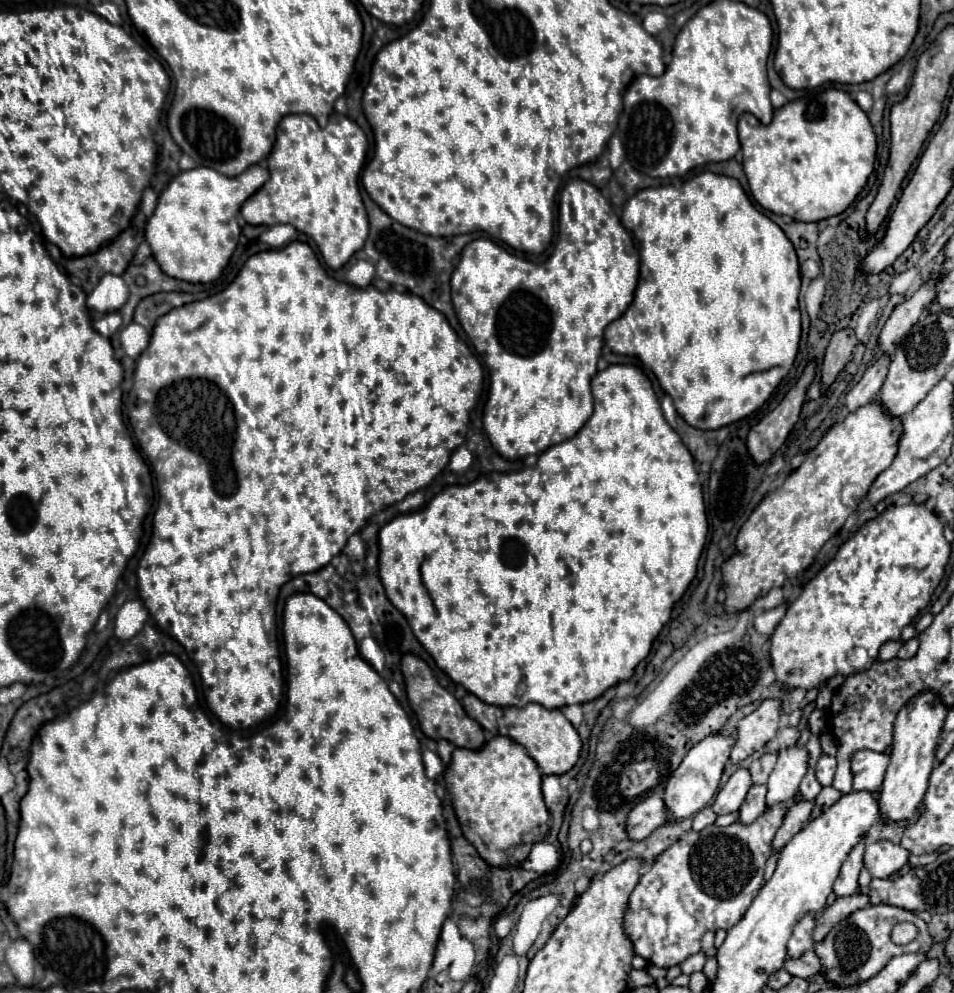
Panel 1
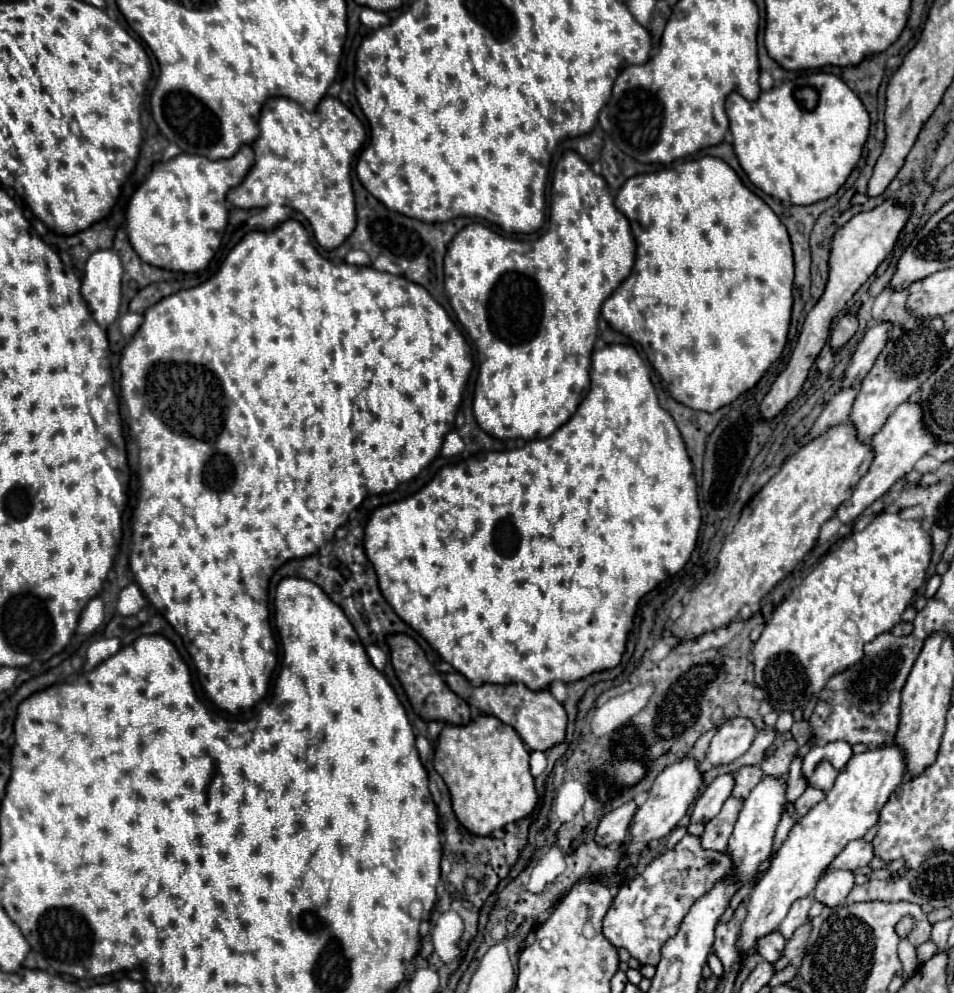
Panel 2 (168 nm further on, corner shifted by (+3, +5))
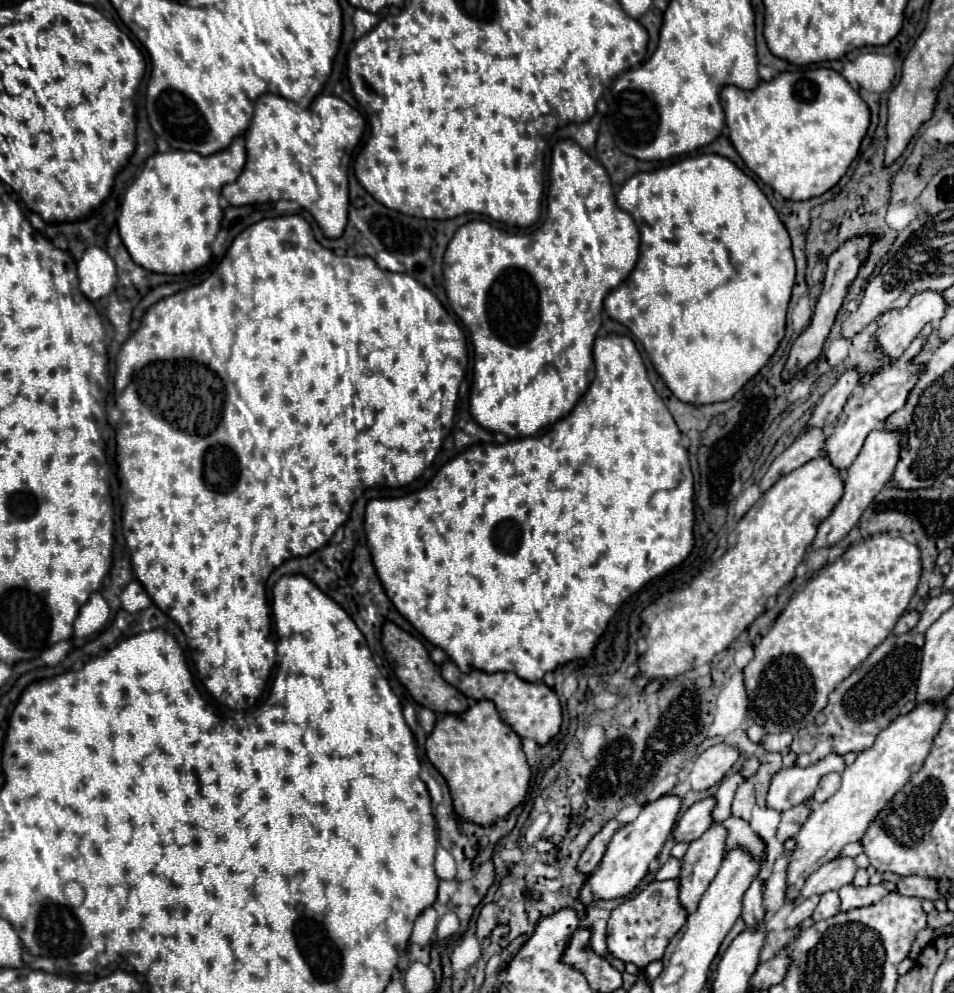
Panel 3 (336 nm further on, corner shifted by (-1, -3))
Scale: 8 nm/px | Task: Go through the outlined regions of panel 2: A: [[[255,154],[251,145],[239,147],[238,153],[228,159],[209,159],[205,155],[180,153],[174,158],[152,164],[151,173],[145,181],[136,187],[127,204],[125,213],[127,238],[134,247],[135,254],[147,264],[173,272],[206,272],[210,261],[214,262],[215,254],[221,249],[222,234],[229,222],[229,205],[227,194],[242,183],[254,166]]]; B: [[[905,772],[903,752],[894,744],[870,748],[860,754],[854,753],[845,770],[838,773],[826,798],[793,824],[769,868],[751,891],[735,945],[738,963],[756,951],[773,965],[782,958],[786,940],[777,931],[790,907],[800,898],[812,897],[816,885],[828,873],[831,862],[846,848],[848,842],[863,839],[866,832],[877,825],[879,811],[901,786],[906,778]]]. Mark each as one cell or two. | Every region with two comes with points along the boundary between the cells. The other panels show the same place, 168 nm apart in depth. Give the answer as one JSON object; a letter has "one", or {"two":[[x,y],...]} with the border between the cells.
{"A":"one","B":{"two":[[776,931],[767,933],[757,942],[757,951]]}}

